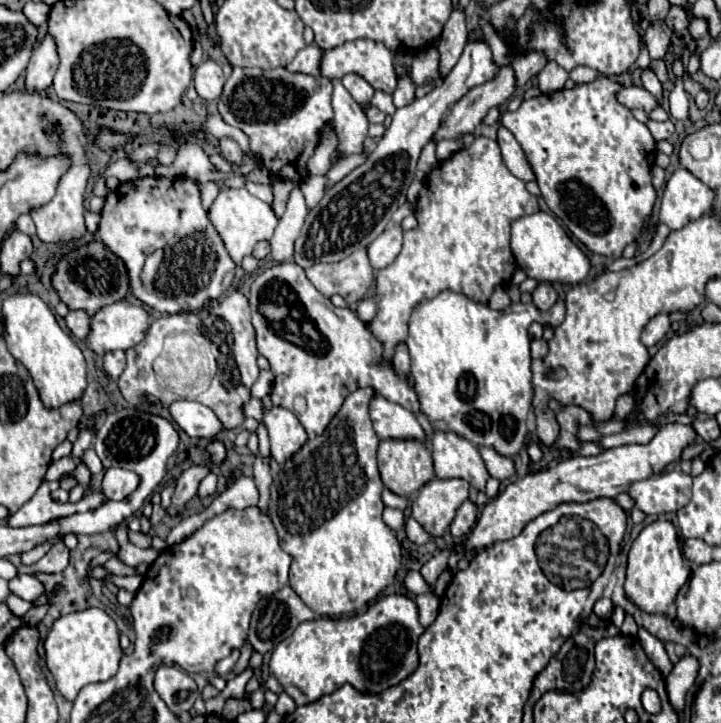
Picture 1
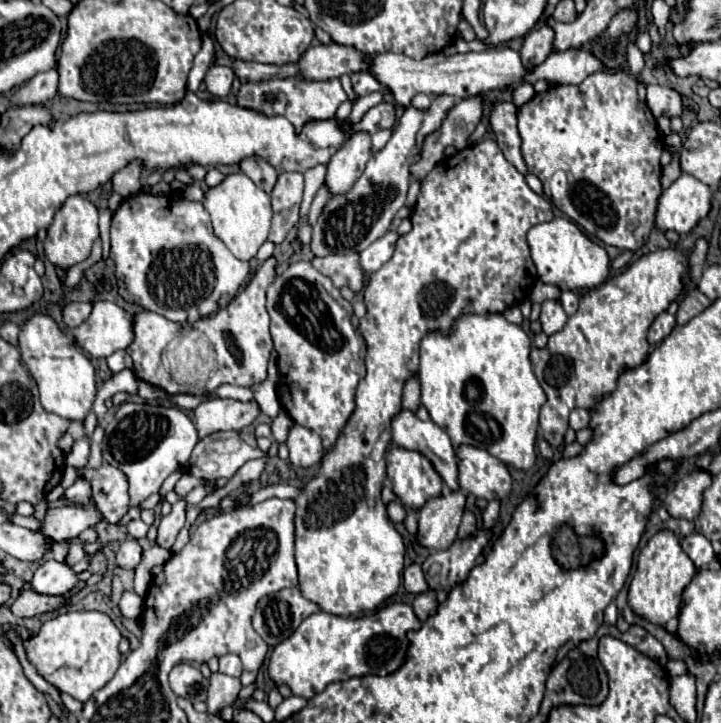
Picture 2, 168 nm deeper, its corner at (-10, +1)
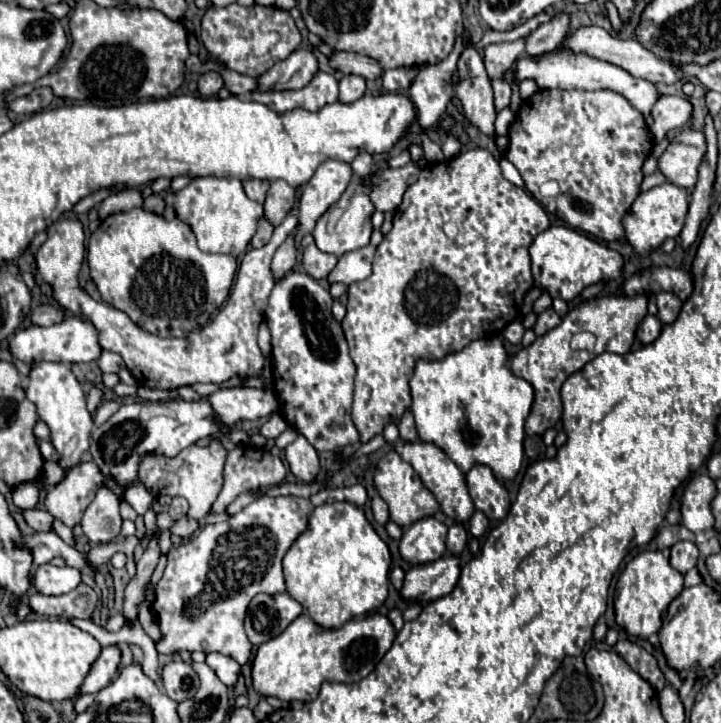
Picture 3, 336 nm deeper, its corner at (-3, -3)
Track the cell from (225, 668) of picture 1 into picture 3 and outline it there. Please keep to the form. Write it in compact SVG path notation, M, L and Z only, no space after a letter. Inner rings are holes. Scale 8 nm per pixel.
M207 653L205 663L217 673L217 677L219 677L223 683L231 683L231 685L233 685L233 683L237 681L237 677L239 677L241 665L239 665L235 659L223 655L223 653Z

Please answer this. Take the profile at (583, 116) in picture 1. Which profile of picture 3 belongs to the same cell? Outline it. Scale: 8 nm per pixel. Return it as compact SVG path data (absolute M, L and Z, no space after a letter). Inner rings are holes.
M541 89L531 99L525 99L509 129L509 147L505 157L519 169L525 189L553 215L563 219L569 227L589 233L599 241L623 239L621 219L629 211L631 203L639 195L643 181L641 165L649 157L653 147L653 135L643 121L643 115L631 107L623 95L615 91L563 91ZM555 179L561 193L555 197L543 197L539 185Z

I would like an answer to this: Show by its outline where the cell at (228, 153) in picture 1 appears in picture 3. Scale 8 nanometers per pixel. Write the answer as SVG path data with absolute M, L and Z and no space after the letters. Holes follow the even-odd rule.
M251 179L247 183L243 183L245 187L245 193L249 199L257 201L257 203L263 203L265 197L267 197L267 189L269 189L269 181L263 181L263 179Z

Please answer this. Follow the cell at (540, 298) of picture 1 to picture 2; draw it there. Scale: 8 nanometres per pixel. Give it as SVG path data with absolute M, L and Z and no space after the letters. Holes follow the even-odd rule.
M550 299L550 301L544 301L542 303L542 315L540 315L540 323L542 323L542 331L546 335L554 335L558 331L564 329L568 321L568 315L564 313L560 301L556 299Z

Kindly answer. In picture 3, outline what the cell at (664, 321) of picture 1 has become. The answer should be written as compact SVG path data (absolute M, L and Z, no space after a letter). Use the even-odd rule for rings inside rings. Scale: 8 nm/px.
M647 315L647 317L639 323L635 337L637 337L639 343L647 345L647 343L653 343L653 341L659 337L659 331L661 331L661 323L659 323L659 319L653 317L653 315Z

